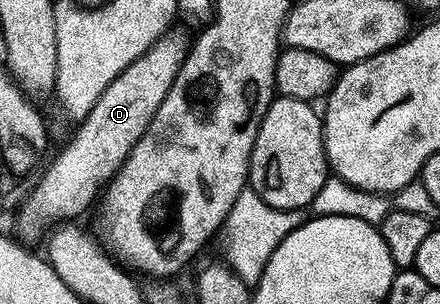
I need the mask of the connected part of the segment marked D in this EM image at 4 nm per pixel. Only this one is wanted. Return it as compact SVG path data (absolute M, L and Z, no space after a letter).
M172 26L161 34L156 41L142 53L136 61L130 62L128 66L105 90L103 90L97 101L94 102L93 108L83 121L78 124L76 133L72 136L72 141L57 154L52 160L52 165L44 172L44 177L37 182L32 188L32 193L25 200L16 222L18 230L17 237L28 246L35 245L35 240L43 241L46 236L44 227L47 224L51 226L59 225L61 222L72 222L80 216L88 207L93 204L101 190L115 176L116 172L124 165L124 159L130 154L130 150L138 142L138 138L146 131L149 122L154 118L158 106L166 98L182 62L187 58L190 51L190 36L187 36L178 26Z

